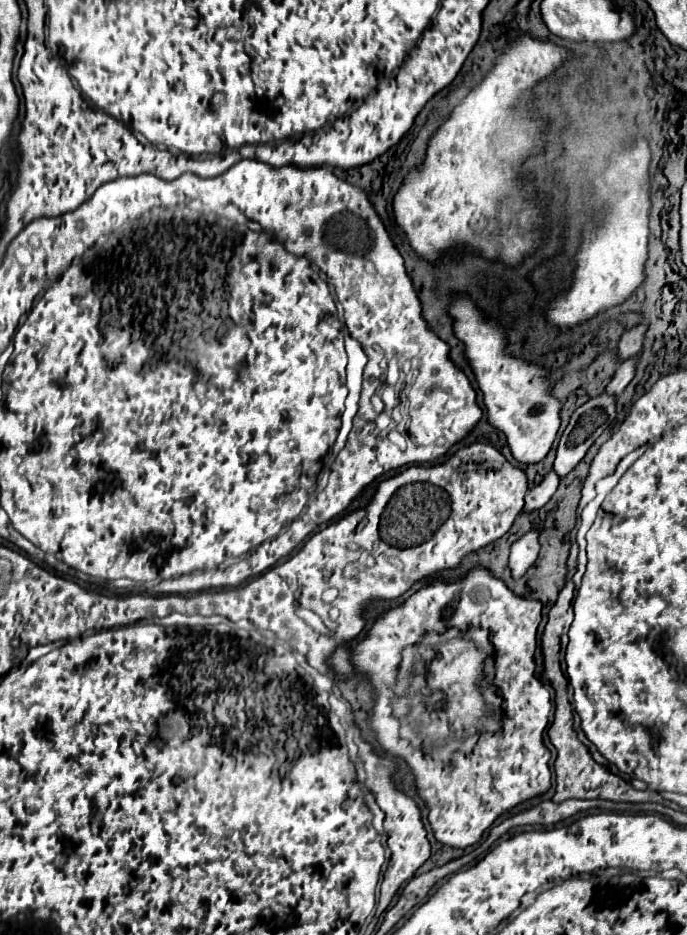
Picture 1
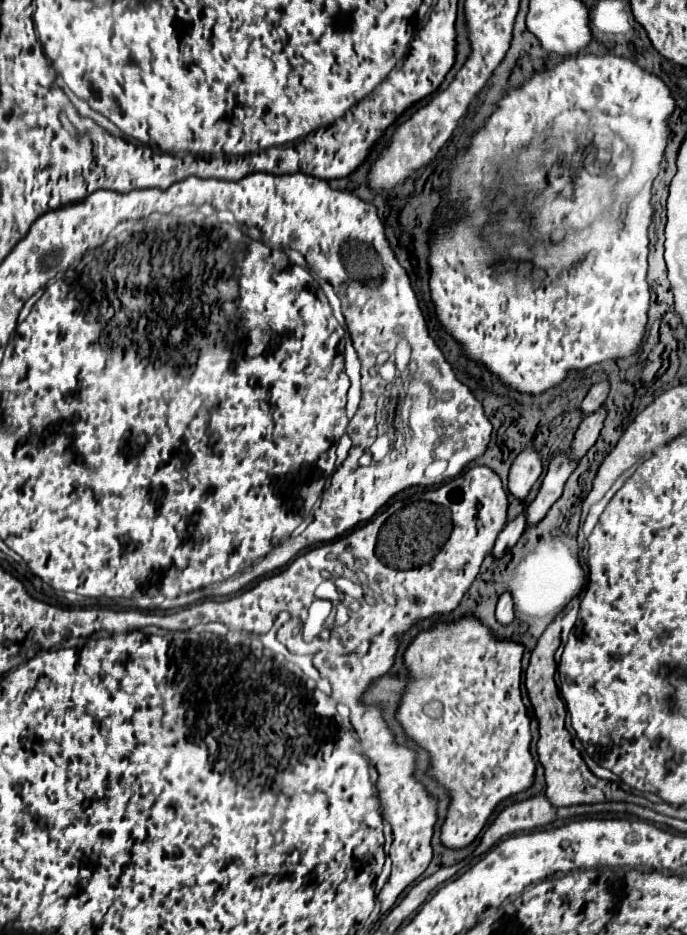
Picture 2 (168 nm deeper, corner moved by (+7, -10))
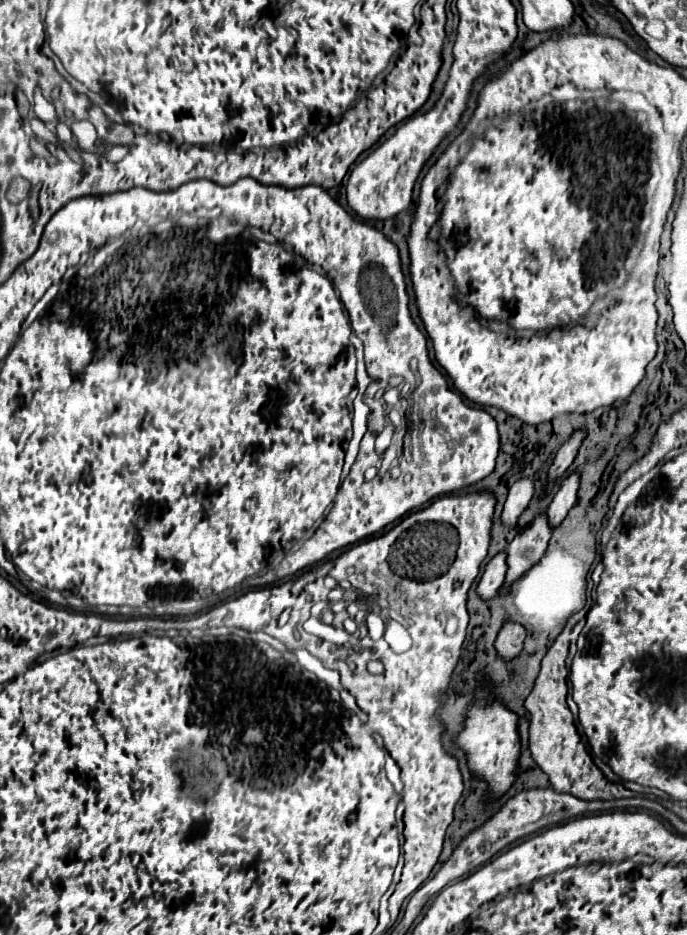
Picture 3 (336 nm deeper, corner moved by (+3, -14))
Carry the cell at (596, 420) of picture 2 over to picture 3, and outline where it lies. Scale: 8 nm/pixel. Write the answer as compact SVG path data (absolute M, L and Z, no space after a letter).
M574 470L572 474L568 474L558 492L554 494L554 500L552 504L548 506L548 518L550 518L550 524L552 528L560 524L560 520L564 520L564 516L568 514L568 510L574 506L576 502L576 492L578 492L578 484L580 484L580 472Z

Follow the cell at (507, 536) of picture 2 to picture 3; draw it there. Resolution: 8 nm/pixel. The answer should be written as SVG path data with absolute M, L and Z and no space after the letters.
M500 552L486 564L486 570L484 570L482 580L478 584L478 594L482 598L492 598L498 592L498 588L504 584L506 572L508 572L506 552Z

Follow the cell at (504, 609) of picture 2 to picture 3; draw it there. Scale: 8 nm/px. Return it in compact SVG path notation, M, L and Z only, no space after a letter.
M504 622L496 638L496 650L504 660L512 660L522 650L522 642L526 636L526 628L518 622Z

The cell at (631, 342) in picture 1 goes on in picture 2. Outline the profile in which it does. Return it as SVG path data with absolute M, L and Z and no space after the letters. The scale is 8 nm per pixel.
M600 380L598 384L594 384L588 392L588 396L582 400L580 404L580 412L582 416L590 416L594 414L606 400L606 394L608 394L608 380Z

